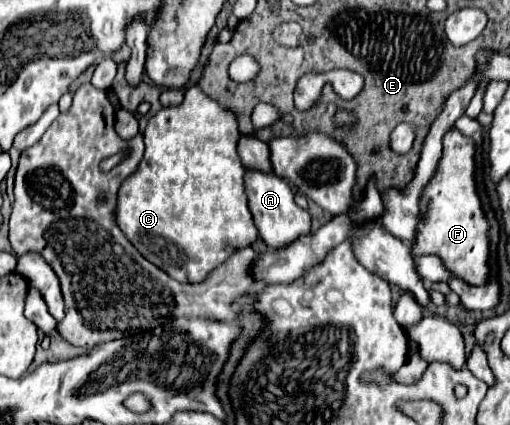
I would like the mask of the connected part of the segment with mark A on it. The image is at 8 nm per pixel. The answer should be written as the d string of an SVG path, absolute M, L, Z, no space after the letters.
M258 170L246 172L246 194L248 194L250 212L254 216L258 230L260 230L260 238L272 250L280 250L282 246L288 246L296 238L310 234L312 218L310 218L308 210L298 208L298 204L294 202L294 192L276 174L264 174L264 172L258 172Z

